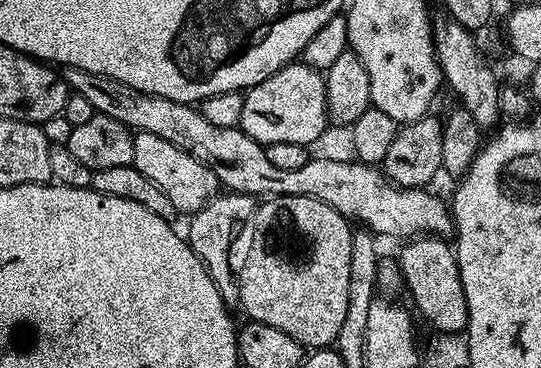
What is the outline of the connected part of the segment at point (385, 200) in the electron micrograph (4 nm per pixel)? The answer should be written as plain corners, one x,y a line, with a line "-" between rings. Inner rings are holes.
68,68
63,71
63,76
68,82
69,91
83,96
95,113
114,116
114,120
126,124
133,132
162,136
162,140
170,140
170,144
182,148
182,152
193,154
199,162
206,164
206,168
210,168
210,172
214,172
217,183
225,191
273,198
299,194
317,198
322,200
322,204
330,204
330,208
345,218
357,218
360,221
357,223
363,224
377,236
385,234
388,238
411,240
417,236
448,236
453,233
452,212
445,199
443,202
438,195
431,194
428,188
411,190
396,186
377,167
366,166
355,160
343,162
340,158
312,156
306,164
302,164
302,168
286,172
270,164
270,160
266,160
264,146
246,136
239,126
221,128
219,124
210,124
195,105
147,94
110,76
85,70

